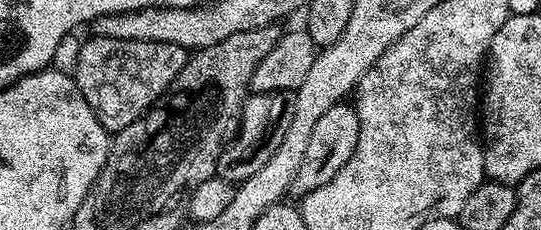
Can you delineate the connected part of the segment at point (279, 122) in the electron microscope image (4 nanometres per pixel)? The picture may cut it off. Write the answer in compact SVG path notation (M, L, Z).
M256 92L248 95L243 104L239 132L220 154L216 173L236 186L253 178L253 174L257 174L257 170L261 170L261 166L273 158L277 146L281 146L281 138L285 138L285 130L289 130L294 109L295 98L291 92Z

